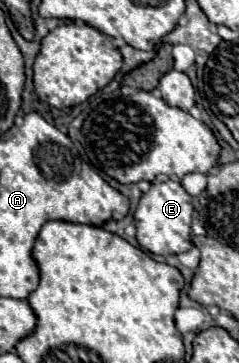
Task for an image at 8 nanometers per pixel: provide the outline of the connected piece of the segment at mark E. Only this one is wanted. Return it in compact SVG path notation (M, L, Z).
M164 180L164 182L152 182L150 190L142 194L138 208L134 212L134 224L136 224L136 240L140 248L148 250L150 254L180 254L188 252L192 248L192 196L182 188L178 180Z

